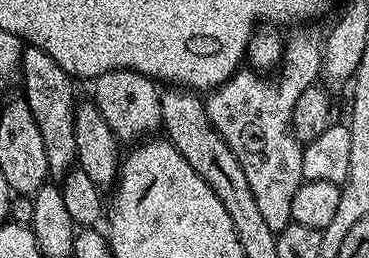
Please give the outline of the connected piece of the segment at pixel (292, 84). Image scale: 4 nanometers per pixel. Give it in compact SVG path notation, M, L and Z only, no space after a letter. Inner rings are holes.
M309 29L294 30L297 32L284 40L284 59L272 77L252 69L238 69L223 86L208 92L205 99L207 115L213 127L224 137L227 145L231 145L231 153L239 157L239 165L243 165L243 173L247 173L247 181L251 184L251 193L255 193L255 202L263 213L263 221L267 221L267 225L271 225L271 229L276 232L293 222L291 201L295 201L295 189L299 189L303 181L303 147L291 126L293 110L299 95L314 86L321 73L322 32L305 30Z

